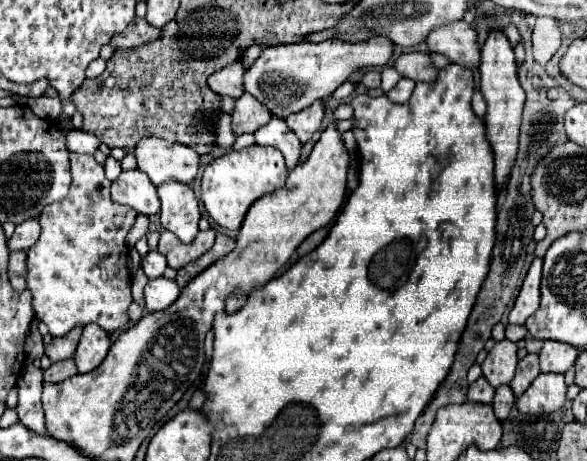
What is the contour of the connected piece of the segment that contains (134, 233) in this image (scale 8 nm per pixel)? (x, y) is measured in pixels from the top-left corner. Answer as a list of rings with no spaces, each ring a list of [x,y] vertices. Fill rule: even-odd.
[[[138,215],[138,217],[136,217],[136,223],[132,225],[132,229],[130,229],[128,235],[126,235],[126,245],[132,249],[134,243],[136,243],[142,235],[146,235],[146,233],[148,233],[148,217]]]

